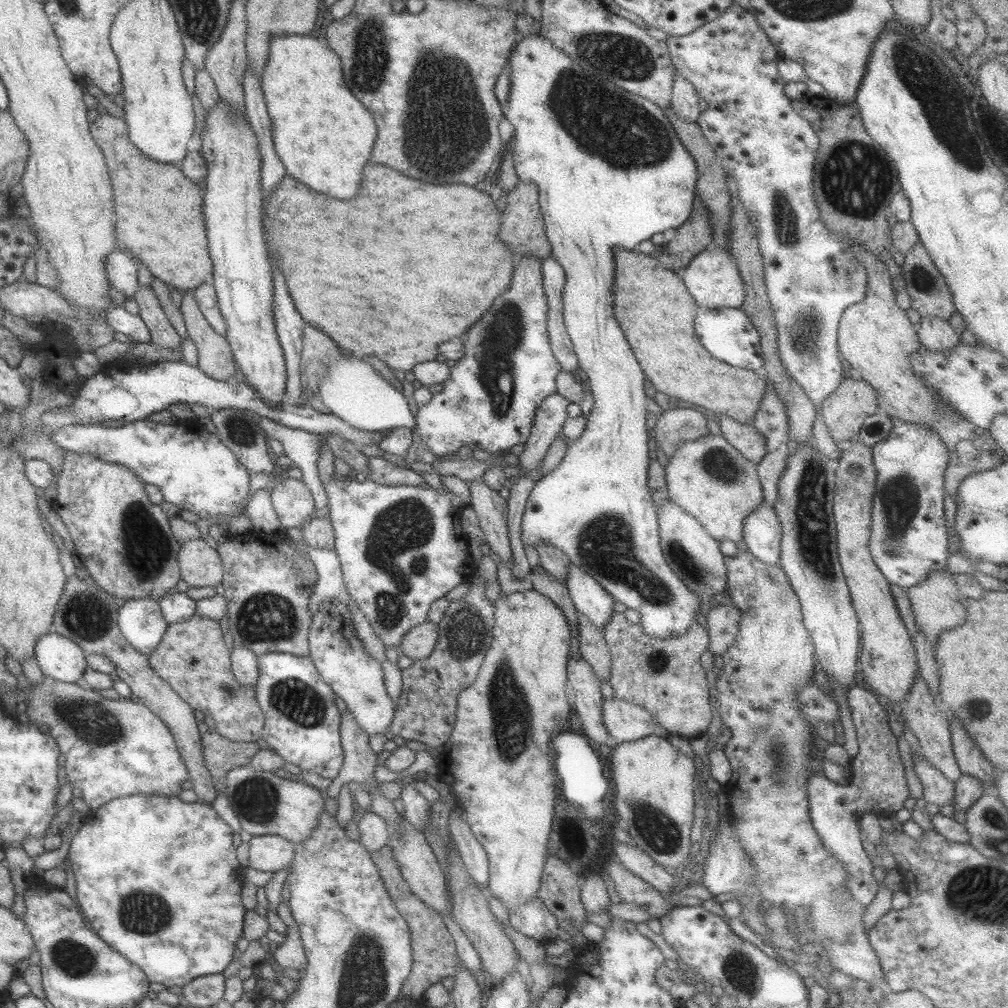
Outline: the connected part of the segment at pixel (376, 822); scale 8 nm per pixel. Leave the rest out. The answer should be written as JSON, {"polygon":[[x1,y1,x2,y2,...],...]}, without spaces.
{"polygon":[[371,810,362,812,357,818,360,842,363,848,373,853,387,845,389,840,388,823]]}

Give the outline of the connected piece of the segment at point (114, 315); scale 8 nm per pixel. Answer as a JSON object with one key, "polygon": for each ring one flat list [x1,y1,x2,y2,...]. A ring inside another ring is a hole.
{"polygon":[[114,305,103,314,105,322,114,332,126,334,132,341,146,343,150,340,148,327,140,315,128,312,124,307]]}

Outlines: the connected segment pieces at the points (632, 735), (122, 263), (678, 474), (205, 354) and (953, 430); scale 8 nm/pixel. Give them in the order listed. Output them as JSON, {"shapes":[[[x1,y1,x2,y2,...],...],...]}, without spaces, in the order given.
{"shapes":[[[617,697,604,699,602,712,604,726,609,732,606,743,613,749,617,743,638,740,646,735,668,738,672,734,661,727,644,707]],[[116,248,105,256,105,267,110,285,118,292,122,292,128,299,134,298,139,290,138,265,128,253]],[[722,435,684,441,665,467,669,500,684,508,717,541,743,540,743,520,764,501,757,465]],[[194,290,184,292,183,296,179,309,183,314,189,337,199,352,198,367,214,380,227,382,230,376,239,373,227,338,210,326,195,299]],[[841,238,856,258,865,266,868,292,864,300,847,306,842,313,837,345,842,358,850,362,858,374,877,392,878,406,889,416,911,423,928,425,940,435,949,450,949,465,945,470,946,490,956,496,959,484,973,472,992,470,1000,466,1006,454,987,430,983,430,963,419,943,402,935,392,918,377,918,370,909,366,909,356,922,348,917,327,906,316,906,311,897,305,892,278,883,260,873,255,856,239]]]}

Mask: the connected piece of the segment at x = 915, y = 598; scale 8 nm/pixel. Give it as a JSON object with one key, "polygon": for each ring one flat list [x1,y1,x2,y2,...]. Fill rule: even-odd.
{"polygon":[[947,569,930,571,930,574,918,584,908,588,908,598,915,616,917,626,920,626,924,637,936,646,940,633,957,628,964,624,968,616,965,606,961,603,961,594,954,577]]}

